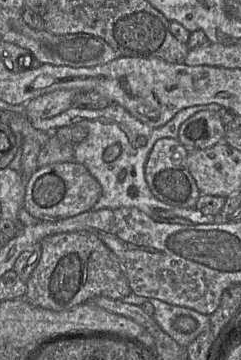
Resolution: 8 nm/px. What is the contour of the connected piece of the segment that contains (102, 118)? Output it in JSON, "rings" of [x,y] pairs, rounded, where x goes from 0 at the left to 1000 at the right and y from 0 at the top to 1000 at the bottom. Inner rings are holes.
{"rings":[[[900,286],[855,292],[809,292],[747,306],[701,339],[672,353],[631,356],[544,319],[515,297],[490,289],[456,289],[427,303],[340,303],[290,297],[266,311],[195,328],[120,331],[141,356],[183,367],[224,367],[237,356],[324,347],[361,358],[361,378],[307,408],[307,450],[349,458],[373,483],[423,519],[423,539],[386,583],[490,581],[502,575],[556,575],[614,597],[647,617],[697,622],[793,622],[776,608],[751,603],[672,603],[651,583],[701,586],[705,572],[656,556],[622,531],[602,497],[602,458],[643,394],[668,383],[739,383],[751,344],[813,311],[867,306],[905,311],[921,294]],[[469,400],[498,403],[494,433],[461,447],[436,450],[427,425],[444,408]],[[560,519],[573,533],[560,544],[535,542],[535,525]]]}

